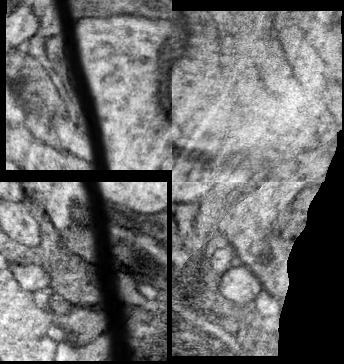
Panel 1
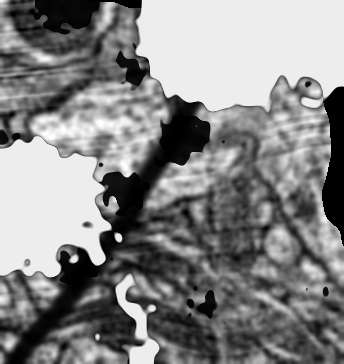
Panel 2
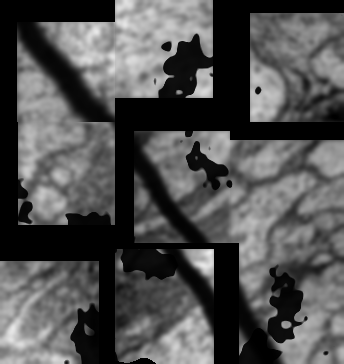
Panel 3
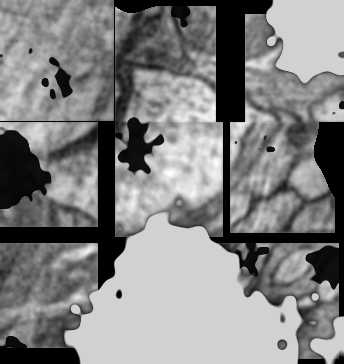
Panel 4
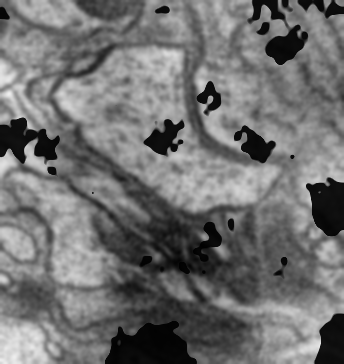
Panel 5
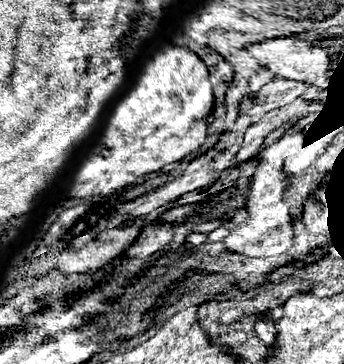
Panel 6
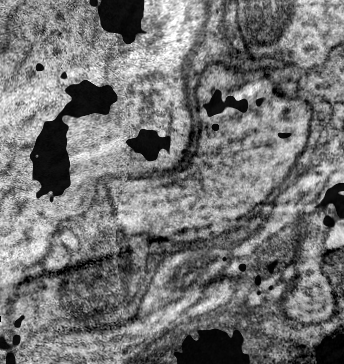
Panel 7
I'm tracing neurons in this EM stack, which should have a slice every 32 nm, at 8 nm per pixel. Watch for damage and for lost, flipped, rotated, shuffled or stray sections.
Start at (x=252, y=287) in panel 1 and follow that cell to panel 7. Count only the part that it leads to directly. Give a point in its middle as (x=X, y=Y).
(x=56, y=261)

